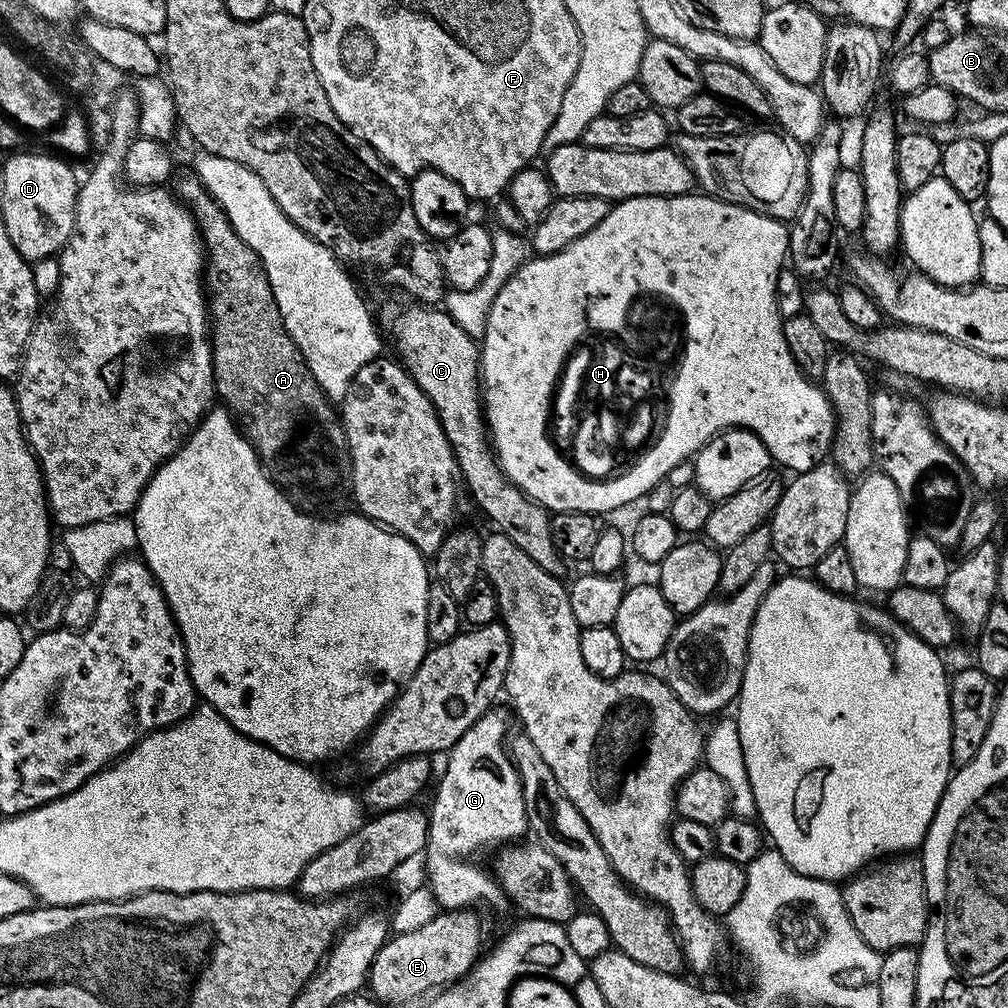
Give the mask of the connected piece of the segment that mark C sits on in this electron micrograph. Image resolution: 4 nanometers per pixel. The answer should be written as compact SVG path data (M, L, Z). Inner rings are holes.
M388 300L382 308L396 342L395 355L414 378L416 385L430 398L452 453L456 455L456 466L463 487L464 484L468 487L477 506L496 523L495 527L510 537L527 556L534 558L542 570L559 573L562 552L552 534L548 509L541 508L526 493L515 488L496 463L484 415L480 344L477 337L466 334L466 330L462 330L462 326L458 326L458 322L454 322L454 318L450 318L443 307L400 300Z

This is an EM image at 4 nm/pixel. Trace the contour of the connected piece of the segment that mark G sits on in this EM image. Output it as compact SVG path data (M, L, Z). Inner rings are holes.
M493 706L488 709L462 738L447 753L448 765L444 773L439 773L438 783L435 785L436 797L432 800L432 812L427 813L428 817L428 880L427 887L431 888L437 905L444 910L472 910L476 904L489 904L496 908L500 903L505 903L506 897L500 883L496 881L495 875L484 868L479 868L474 861L468 860L475 852L483 848L495 849L497 846L507 846L519 841L523 832L529 831L528 815L524 805L524 795L520 785L520 776L516 772L516 765L512 763L510 748L506 741L509 739L508 716L500 706Z

